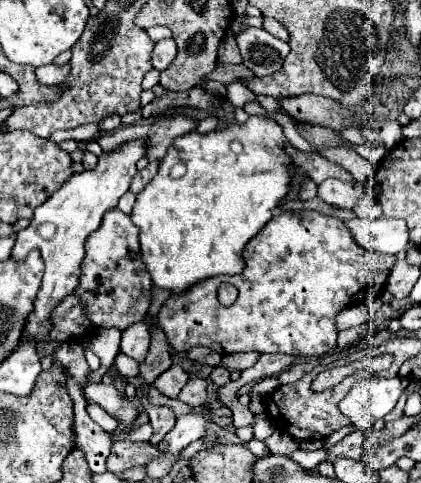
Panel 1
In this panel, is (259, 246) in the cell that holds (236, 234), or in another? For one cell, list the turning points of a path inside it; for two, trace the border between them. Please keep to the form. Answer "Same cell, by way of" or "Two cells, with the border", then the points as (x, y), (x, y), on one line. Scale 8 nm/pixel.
Two cells, with the border (205, 279), (241, 273), (245, 267), (243, 250), (246, 243), (251, 241), (254, 235), (257, 235), (266, 226), (266, 223), (272, 219), (276, 212)

